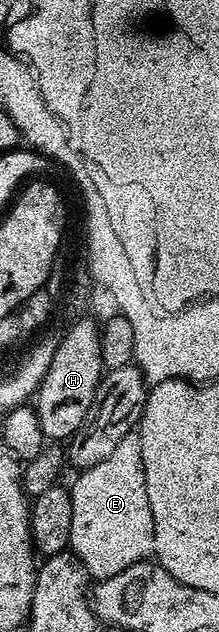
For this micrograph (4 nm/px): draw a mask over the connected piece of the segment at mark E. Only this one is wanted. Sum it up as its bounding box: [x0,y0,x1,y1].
[69,432,154,579]

